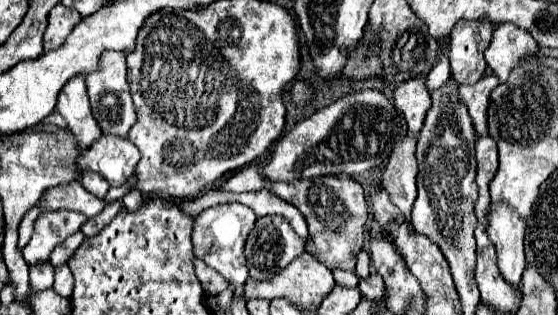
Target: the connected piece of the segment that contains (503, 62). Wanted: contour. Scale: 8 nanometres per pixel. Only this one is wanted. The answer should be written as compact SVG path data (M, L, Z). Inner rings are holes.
M498 24L484 56L488 66L504 84L508 80L508 74L520 62L526 58L540 58L538 50L538 42L526 30L520 30L514 24Z

